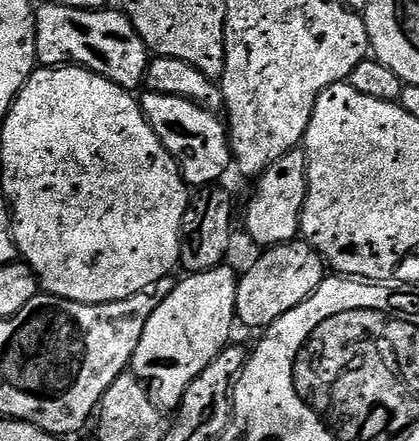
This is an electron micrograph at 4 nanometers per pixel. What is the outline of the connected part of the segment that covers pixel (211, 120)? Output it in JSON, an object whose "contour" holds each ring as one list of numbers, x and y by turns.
{"contour":[[146,91,144,95,139,100,143,114,155,130,159,142,163,142,165,149,173,155,185,183,190,186,216,185,220,181,217,179,231,168,229,133,222,117,187,98,164,96,151,91]]}

